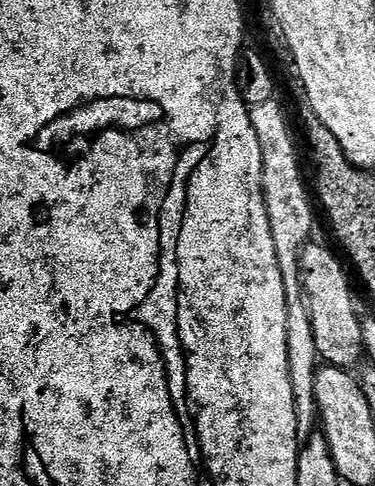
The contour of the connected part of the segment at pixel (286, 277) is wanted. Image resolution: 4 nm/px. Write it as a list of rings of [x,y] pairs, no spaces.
[[[279,100],[262,103],[251,110],[254,131],[258,131],[258,143],[262,143],[264,160],[264,201],[268,204],[268,218],[274,235],[274,251],[278,251],[278,267],[282,271],[282,283],[286,287],[288,304],[288,322],[286,323],[286,355],[290,367],[290,387],[294,387],[296,404],[296,436],[307,439],[312,436],[318,425],[316,408],[316,374],[320,352],[314,343],[314,327],[310,323],[308,302],[304,299],[304,288],[300,278],[300,253],[309,244],[312,233],[312,205],[308,202],[308,193],[304,190],[304,181],[300,178],[300,161],[296,158],[296,145],[292,142],[292,133],[288,130],[288,121],[280,110]]]

